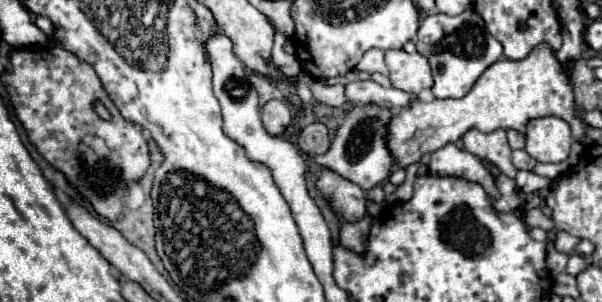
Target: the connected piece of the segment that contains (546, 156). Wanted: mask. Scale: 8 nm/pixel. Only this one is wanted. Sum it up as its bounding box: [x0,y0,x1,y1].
[526,117,570,163]

